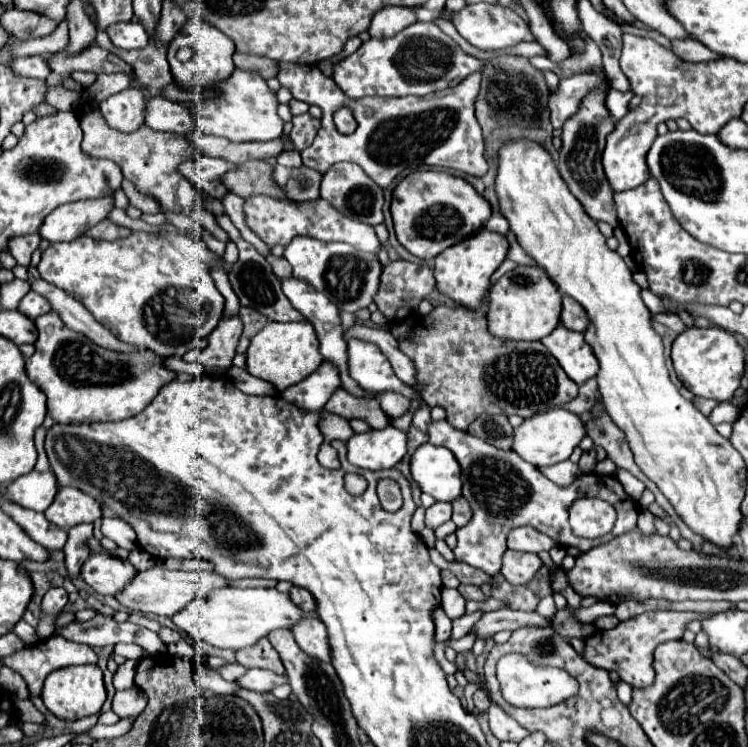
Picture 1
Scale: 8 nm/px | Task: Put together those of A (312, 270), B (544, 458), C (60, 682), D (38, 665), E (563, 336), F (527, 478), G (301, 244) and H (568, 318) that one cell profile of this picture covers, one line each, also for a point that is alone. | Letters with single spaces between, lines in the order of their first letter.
A G
B
C
D
E
F
H

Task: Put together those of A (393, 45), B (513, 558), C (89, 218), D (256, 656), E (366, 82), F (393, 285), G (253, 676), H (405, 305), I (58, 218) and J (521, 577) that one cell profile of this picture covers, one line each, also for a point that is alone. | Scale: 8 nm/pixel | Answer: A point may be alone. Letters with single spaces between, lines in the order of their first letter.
A E
B J
C I
D
F H
G

